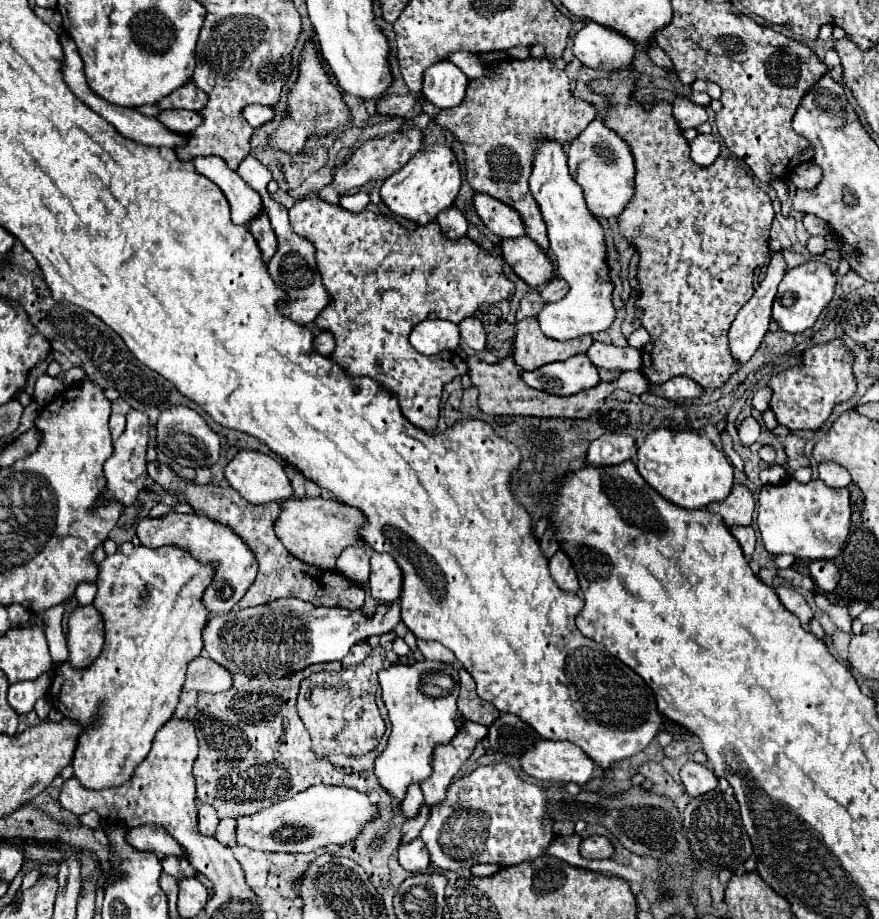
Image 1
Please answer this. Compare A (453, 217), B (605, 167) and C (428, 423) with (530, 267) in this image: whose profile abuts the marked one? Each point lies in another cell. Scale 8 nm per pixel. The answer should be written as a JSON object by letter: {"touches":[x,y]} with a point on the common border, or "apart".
{"A":"apart","B":"apart","C":{"touches":[501,254]}}

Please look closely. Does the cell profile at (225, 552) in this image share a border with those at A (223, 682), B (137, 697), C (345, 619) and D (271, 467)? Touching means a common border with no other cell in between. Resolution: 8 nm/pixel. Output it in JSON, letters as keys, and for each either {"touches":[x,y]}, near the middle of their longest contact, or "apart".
{"A":"apart","B":{"touches":[196,561]},"C":{"touches":[223,613]},"D":"apart"}

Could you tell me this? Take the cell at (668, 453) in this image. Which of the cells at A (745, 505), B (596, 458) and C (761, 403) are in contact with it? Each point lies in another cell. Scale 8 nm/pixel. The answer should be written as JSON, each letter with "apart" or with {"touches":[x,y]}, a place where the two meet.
{"A":{"touches":[721,499]},"B":{"touches":[636,450]},"C":"apart"}

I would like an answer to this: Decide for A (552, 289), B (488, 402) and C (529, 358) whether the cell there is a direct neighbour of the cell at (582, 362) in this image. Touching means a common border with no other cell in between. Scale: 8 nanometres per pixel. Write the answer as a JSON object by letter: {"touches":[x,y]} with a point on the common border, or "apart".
{"A":"apart","B":{"touches":[553,393]},"C":{"touches":[550,362]}}

